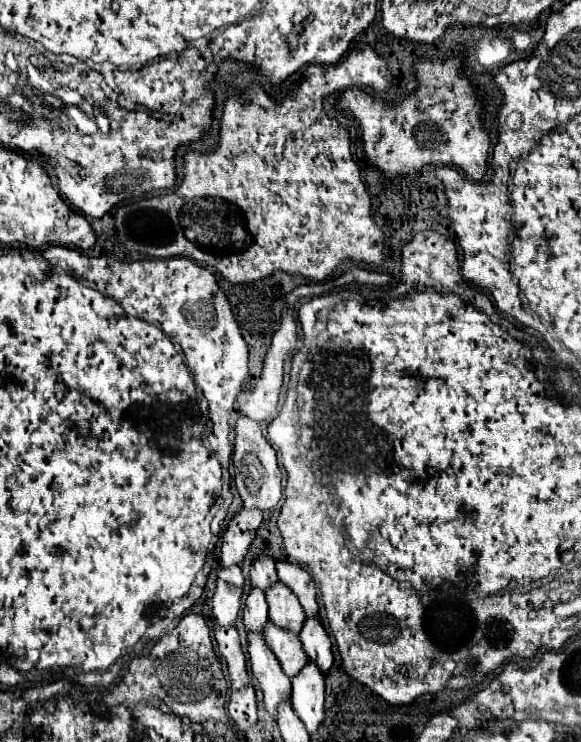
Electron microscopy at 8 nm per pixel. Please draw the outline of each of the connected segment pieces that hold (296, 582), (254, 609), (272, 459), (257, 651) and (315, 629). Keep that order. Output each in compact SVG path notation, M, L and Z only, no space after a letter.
M277 561L277 573L279 573L279 581L297 595L301 607L305 609L305 615L317 617L319 607L315 601L315 583L307 575L307 571L303 571L299 565L291 565L287 561Z
M251 589L249 597L245 601L245 611L243 611L243 623L247 633L257 633L261 635L265 625L267 625L267 603L265 595L259 589Z
M239 417L235 427L235 449L233 449L233 467L235 467L235 487L245 503L245 509L261 509L263 513L269 513L281 499L283 487L281 479L283 473L277 463L275 449L267 443L267 439L261 433L261 427L251 421L249 417Z
M257 635L249 637L249 659L251 671L265 695L265 709L269 711L269 715L277 717L279 705L289 701L291 695L289 677L285 677L285 673L281 671L277 657L269 651L263 637Z
M305 619L301 631L301 643L309 661L315 663L323 675L327 675L333 665L333 653L331 653L331 641L323 625L317 623L315 619Z

